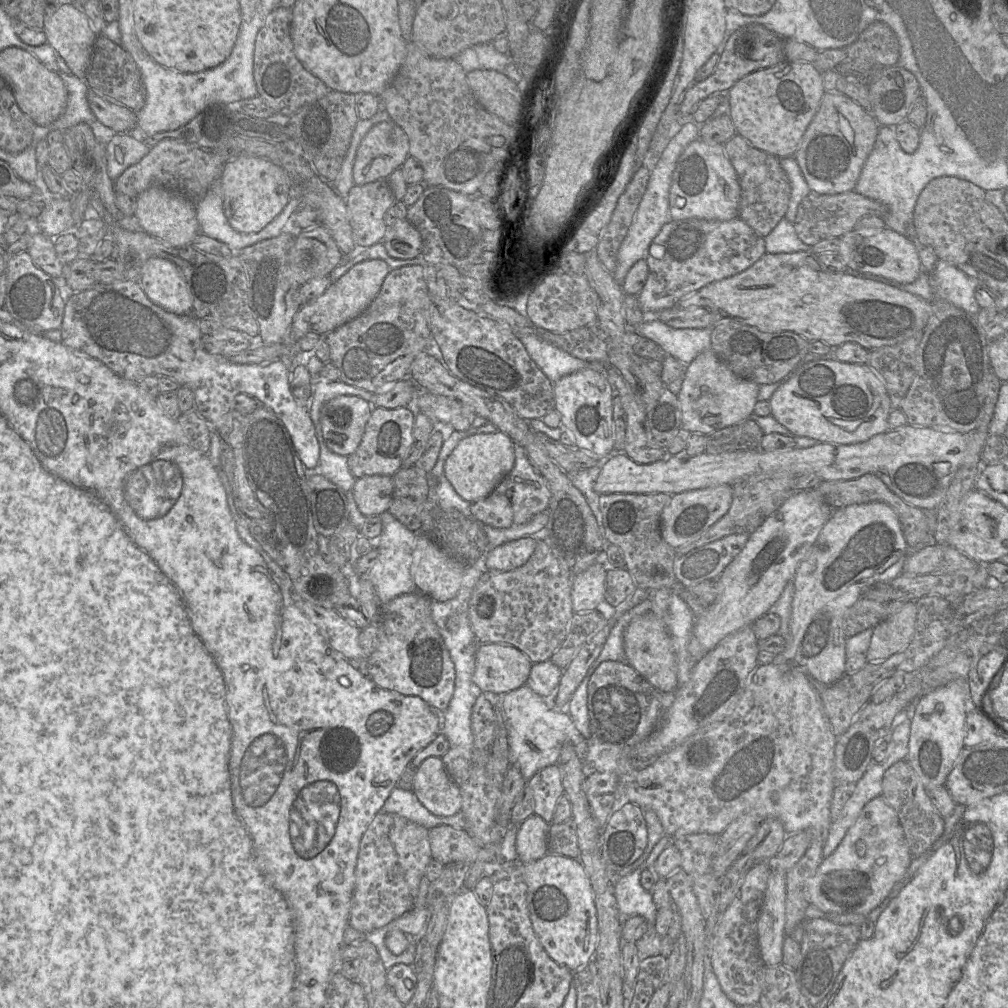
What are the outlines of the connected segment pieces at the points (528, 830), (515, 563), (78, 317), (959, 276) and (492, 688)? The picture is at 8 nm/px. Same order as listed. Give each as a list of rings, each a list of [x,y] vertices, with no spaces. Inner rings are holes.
[[[534,814],[519,825],[516,851],[520,863],[535,862],[548,853],[550,824]]]
[[[523,537],[497,546],[486,554],[486,569],[511,571],[519,568],[529,560],[535,547],[536,540],[533,537]]]
[[[121,280],[97,283],[94,287],[74,293],[67,298],[60,328],[62,343],[72,350],[85,354],[106,365],[120,377],[139,382],[147,376],[167,376],[179,386],[190,388],[194,394],[194,409],[211,423],[217,422],[233,409],[234,398],[239,393],[260,400],[284,423],[293,446],[305,468],[314,470],[319,463],[319,443],[315,427],[306,407],[300,405],[290,389],[290,368],[283,359],[267,364],[234,364],[225,357],[207,352],[202,344],[199,320],[192,314],[176,315],[154,304],[145,294],[139,281]]]
[[[941,259],[931,274],[922,271],[914,282],[908,284],[890,279],[890,285],[928,301],[936,297],[944,299],[970,315],[977,315],[980,310],[975,290],[982,287],[981,283]]]
[[[483,643],[476,651],[472,682],[476,689],[504,695],[526,685],[532,662],[509,644]]]

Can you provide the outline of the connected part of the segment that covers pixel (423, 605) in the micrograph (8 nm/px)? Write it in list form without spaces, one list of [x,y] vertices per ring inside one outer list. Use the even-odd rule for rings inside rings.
[[[420,591],[402,594],[381,604],[375,650],[367,657],[369,677],[381,688],[418,696],[437,712],[449,705],[455,686],[455,666],[433,621],[431,599]]]

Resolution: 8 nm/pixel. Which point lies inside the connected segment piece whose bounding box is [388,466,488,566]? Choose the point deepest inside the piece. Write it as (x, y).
(412, 504)

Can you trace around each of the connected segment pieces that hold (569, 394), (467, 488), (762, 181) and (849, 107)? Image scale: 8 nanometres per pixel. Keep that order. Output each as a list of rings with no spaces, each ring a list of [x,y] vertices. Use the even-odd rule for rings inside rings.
[[[581,369],[559,379],[553,385],[555,409],[561,418],[561,427],[569,429],[575,436],[576,448],[586,450],[599,457],[608,457],[614,450],[613,433],[613,388],[604,373],[592,370]]]
[[[504,432],[474,434],[462,439],[447,457],[444,472],[458,495],[475,502],[490,495],[514,465],[514,442]]]
[[[738,134],[723,147],[736,171],[741,188],[738,217],[765,238],[785,217],[791,195],[789,179],[780,165],[779,158],[755,148]]]
[[[825,92],[794,154],[810,192],[834,195],[854,190],[879,127],[874,116],[848,96]]]

